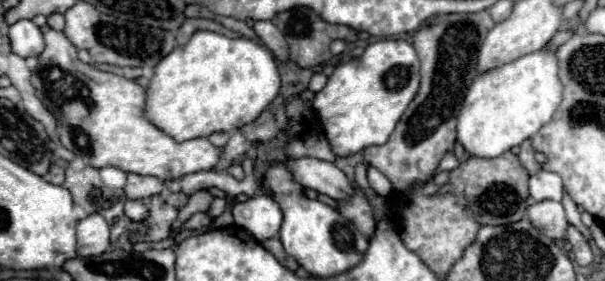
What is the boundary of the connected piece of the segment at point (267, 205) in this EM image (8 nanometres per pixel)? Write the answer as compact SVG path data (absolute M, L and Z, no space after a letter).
M256 195L244 203L236 203L232 207L234 223L244 227L254 239L262 241L278 235L282 227L282 209L270 195Z

